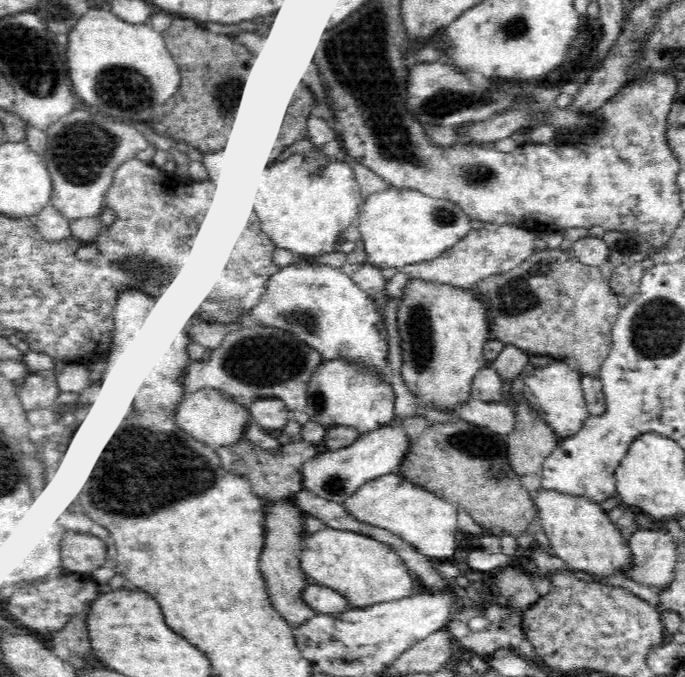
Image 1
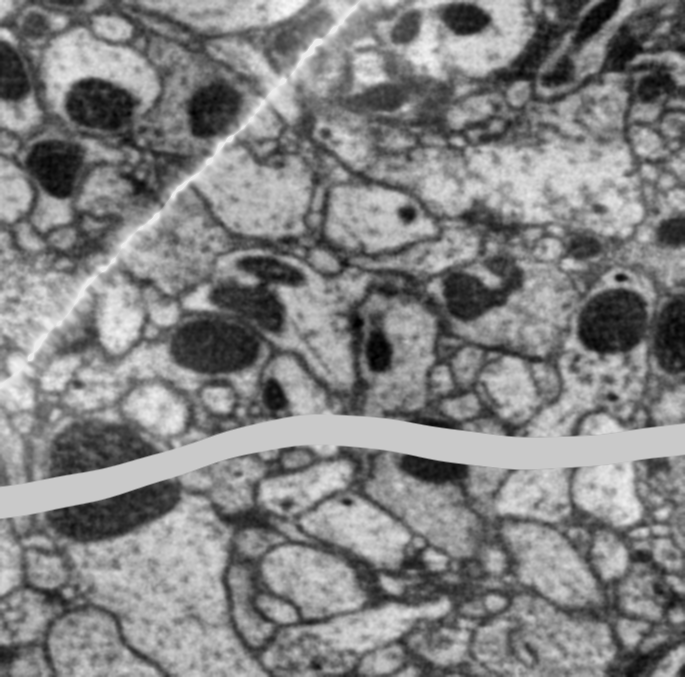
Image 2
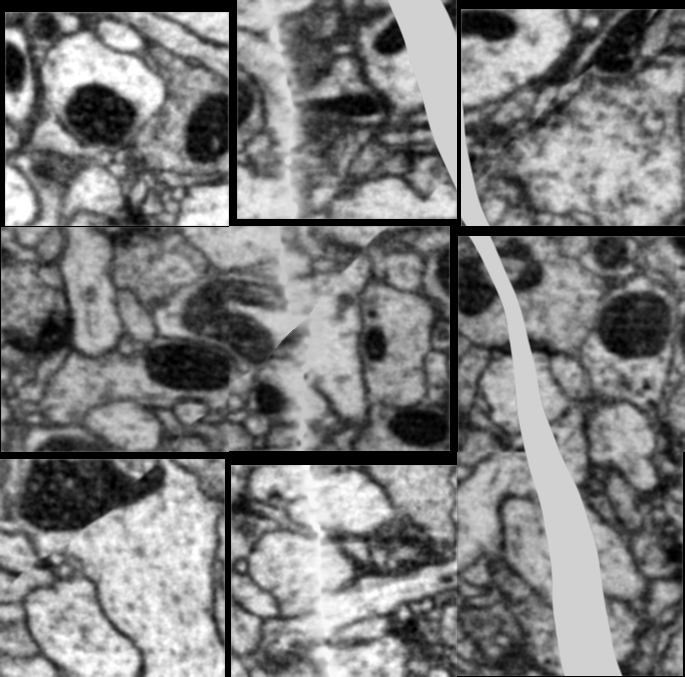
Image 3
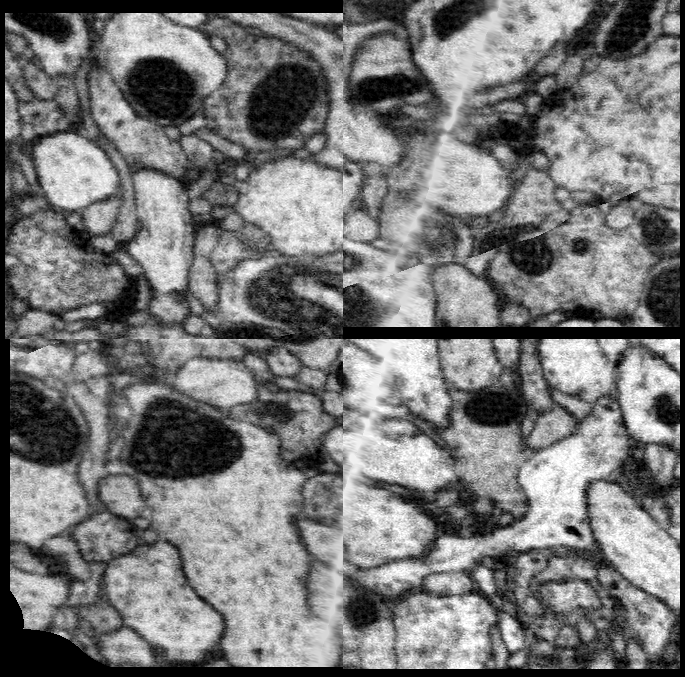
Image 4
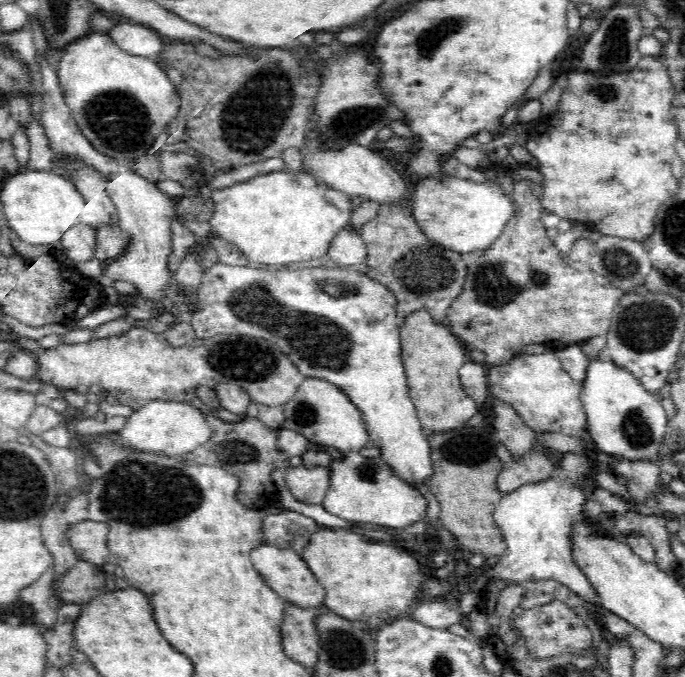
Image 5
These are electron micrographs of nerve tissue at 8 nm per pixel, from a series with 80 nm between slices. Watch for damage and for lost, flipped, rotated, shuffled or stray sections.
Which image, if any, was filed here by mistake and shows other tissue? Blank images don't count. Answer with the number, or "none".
none

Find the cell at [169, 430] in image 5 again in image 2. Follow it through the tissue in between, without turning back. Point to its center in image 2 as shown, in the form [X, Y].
[157, 406]

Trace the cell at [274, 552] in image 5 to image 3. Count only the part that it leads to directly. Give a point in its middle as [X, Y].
[257, 600]

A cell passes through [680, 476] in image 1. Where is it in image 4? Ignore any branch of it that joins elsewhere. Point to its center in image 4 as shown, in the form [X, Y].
[659, 404]

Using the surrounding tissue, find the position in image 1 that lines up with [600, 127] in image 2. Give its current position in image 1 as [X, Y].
[645, 130]

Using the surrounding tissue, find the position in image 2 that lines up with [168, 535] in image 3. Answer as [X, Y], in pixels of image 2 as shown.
[183, 561]

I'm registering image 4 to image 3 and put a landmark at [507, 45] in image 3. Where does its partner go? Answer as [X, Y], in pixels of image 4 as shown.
[529, 7]

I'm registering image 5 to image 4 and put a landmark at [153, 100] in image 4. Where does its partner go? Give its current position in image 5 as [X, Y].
[112, 128]

